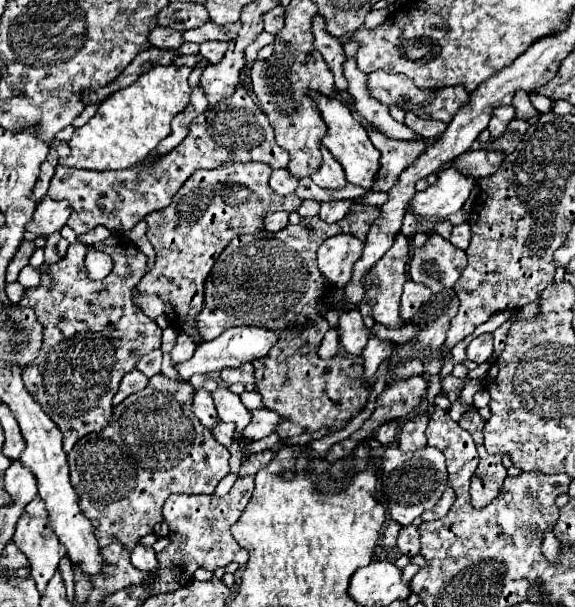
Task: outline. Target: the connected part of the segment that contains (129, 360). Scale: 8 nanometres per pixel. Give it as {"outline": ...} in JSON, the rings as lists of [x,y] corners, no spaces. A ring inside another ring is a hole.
{"outline":[[[130,240],[98,244],[98,250],[108,252],[114,260],[114,270],[102,282],[90,280],[84,272],[88,248],[72,242],[66,256],[50,264],[46,272],[40,274],[40,284],[26,288],[20,300],[20,306],[34,308],[38,322],[44,324],[42,352],[38,360],[22,372],[22,380],[26,390],[60,428],[66,454],[82,436],[100,432],[108,424],[112,398],[114,392],[118,392],[122,376],[134,370],[140,356],[160,348],[156,322],[132,304],[132,288],[146,274],[146,254]],[[52,410],[62,410],[66,416],[58,416]]]}

